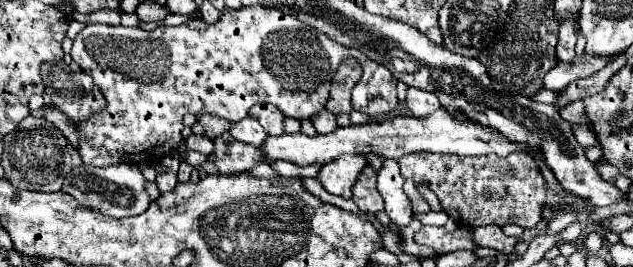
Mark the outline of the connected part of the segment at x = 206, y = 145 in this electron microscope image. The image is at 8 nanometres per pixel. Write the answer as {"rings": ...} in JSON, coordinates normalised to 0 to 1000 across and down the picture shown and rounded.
{"rings":[[[300,502],[291,532],[294,532],[297,562],[310,562],[310,569],[316,569],[316,577],[322,577],[322,584],[329,584],[329,577],[335,569],[335,524],[325,517],[325,509]]]}

